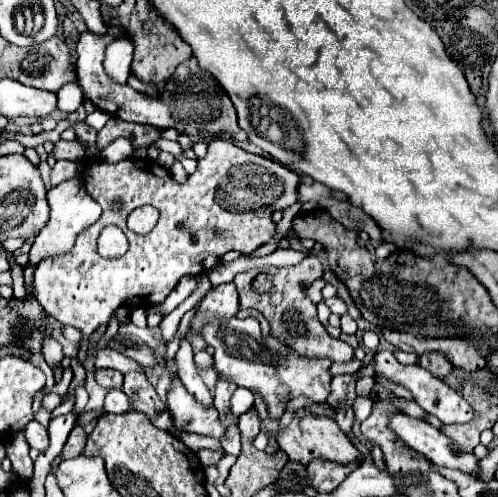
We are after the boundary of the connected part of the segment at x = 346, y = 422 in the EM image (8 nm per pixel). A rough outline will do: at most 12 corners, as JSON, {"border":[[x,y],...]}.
{"border":[[353,408],[335,410],[334,420],[351,440],[351,426],[355,420]]}

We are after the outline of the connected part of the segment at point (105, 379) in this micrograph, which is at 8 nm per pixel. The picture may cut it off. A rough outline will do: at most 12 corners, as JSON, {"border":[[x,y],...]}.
{"border":[[99,368],[95,380],[105,388],[121,388],[123,374]]}

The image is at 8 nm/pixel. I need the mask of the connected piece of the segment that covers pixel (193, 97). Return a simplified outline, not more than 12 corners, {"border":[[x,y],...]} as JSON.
{"border":[[81,32],[77,80],[103,112],[241,142],[223,88],[185,60],[159,98],[103,72],[111,36]]}

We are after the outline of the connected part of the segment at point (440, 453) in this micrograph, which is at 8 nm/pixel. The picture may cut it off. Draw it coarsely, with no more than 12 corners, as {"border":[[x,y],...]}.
{"border":[[397,412],[389,428],[439,466],[471,476],[475,454],[455,454],[451,440],[425,420]]}

